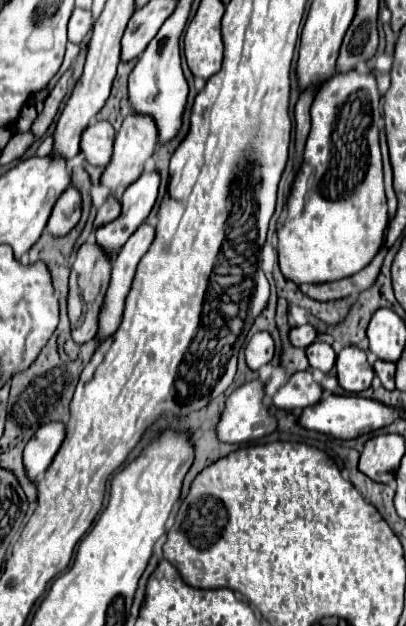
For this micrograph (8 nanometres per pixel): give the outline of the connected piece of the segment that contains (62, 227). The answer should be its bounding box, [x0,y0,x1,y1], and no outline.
[47,186,81,236]

